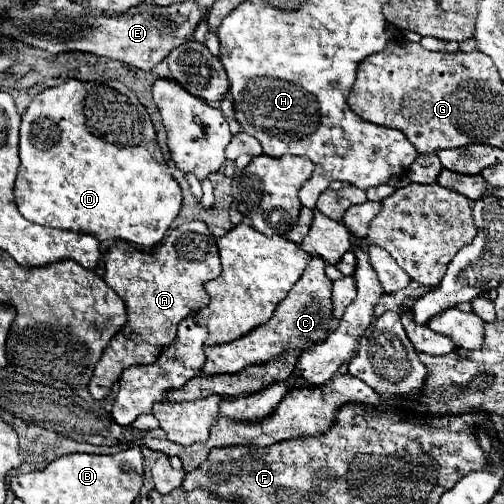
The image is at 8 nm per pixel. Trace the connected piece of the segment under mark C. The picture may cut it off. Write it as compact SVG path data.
M313 256L307 270L299 278L299 282L291 288L287 298L275 308L275 314L263 324L245 334L243 338L223 344L223 346L205 346L207 362L203 366L203 374L237 374L245 370L245 366L271 362L289 350L305 350L327 338L337 326L337 318L333 316L333 300L331 300L331 280L325 274L325 262L319 256Z

